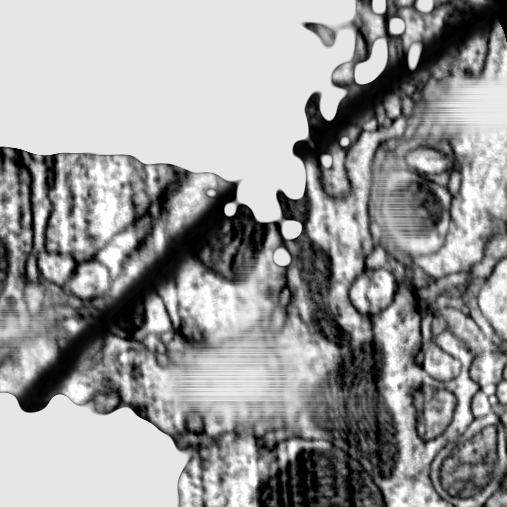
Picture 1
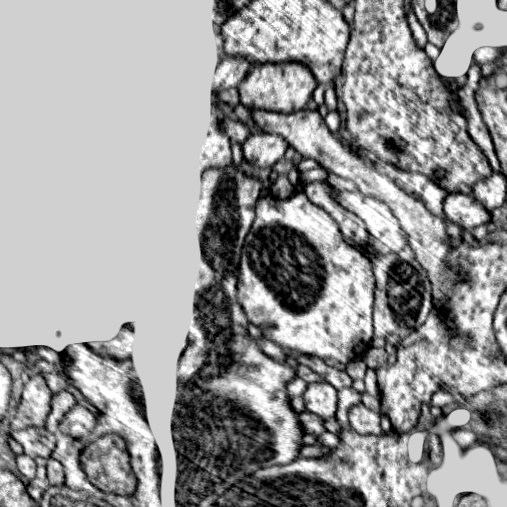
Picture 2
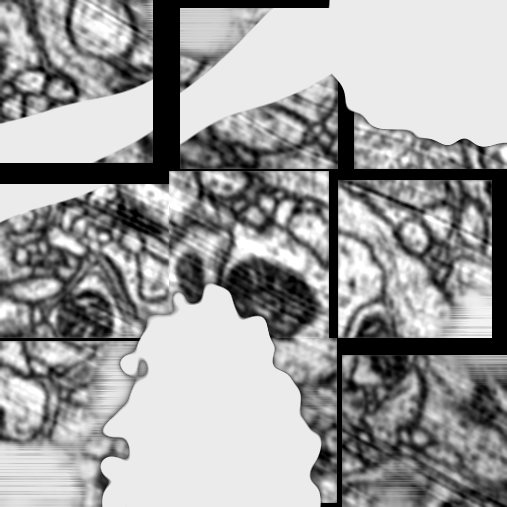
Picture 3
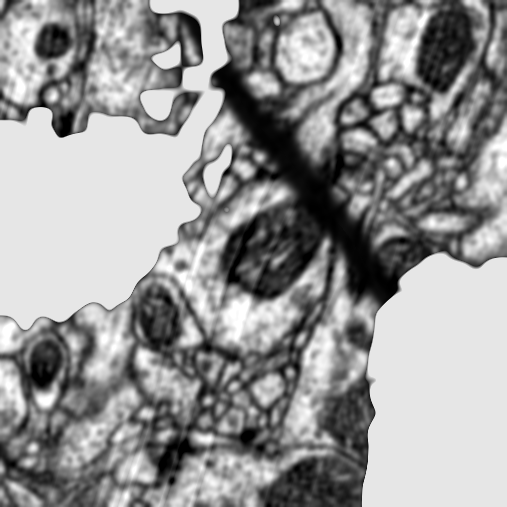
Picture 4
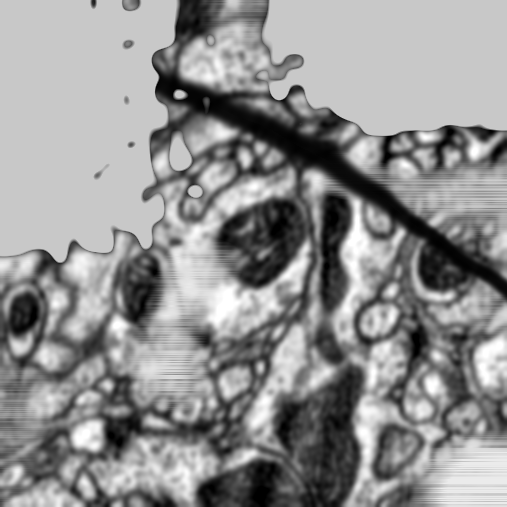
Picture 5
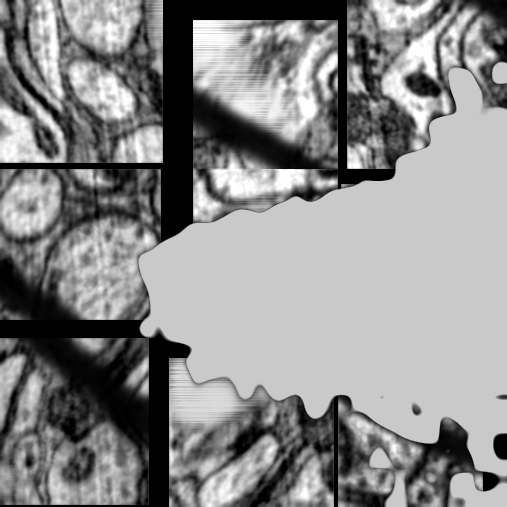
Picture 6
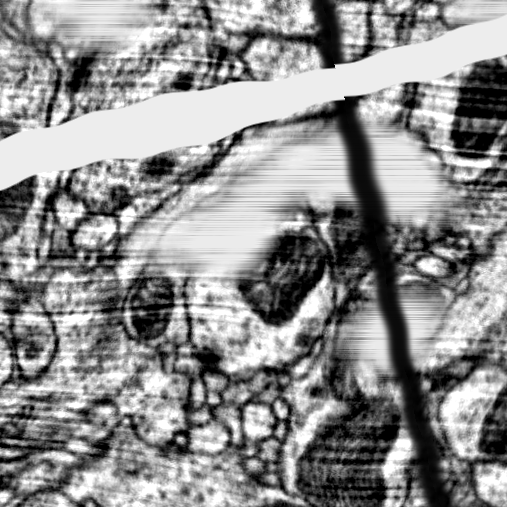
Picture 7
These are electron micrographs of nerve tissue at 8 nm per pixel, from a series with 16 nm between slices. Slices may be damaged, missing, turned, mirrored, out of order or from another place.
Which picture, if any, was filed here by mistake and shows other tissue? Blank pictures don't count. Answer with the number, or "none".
6

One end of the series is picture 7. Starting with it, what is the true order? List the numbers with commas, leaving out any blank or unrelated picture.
7, 2, 1, 5, 4, 3

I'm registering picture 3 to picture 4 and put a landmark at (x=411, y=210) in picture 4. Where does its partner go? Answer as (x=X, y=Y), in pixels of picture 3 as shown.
(x=69, y=270)

